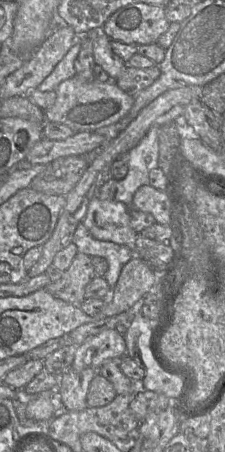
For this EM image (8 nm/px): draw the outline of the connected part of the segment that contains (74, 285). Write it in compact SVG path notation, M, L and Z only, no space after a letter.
M78 252L62 278L50 282L44 289L52 296L79 307L85 300L86 286L95 276L91 257Z

